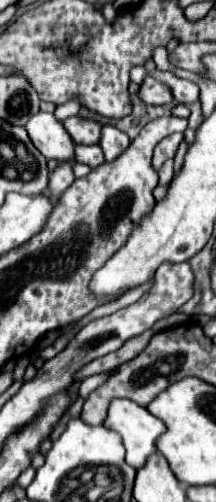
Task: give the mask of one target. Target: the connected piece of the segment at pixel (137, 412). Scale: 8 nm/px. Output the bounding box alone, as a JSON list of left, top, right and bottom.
[102,399,166,469]

